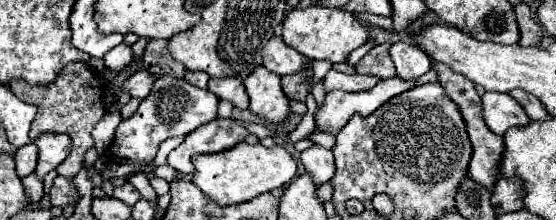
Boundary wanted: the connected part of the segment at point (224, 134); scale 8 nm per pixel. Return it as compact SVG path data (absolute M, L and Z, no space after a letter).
M213 119L211 123L189 133L185 141L169 153L167 163L177 171L189 173L189 163L195 153L219 153L243 143L249 135L251 133L241 119Z

